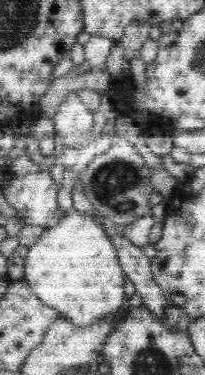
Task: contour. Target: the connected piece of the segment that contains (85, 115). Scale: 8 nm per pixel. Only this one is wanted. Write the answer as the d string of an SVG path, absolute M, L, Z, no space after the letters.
M77 92L67 95L58 111L52 117L55 137L62 141L66 149L76 150L89 143L94 118L92 110L80 101Z

